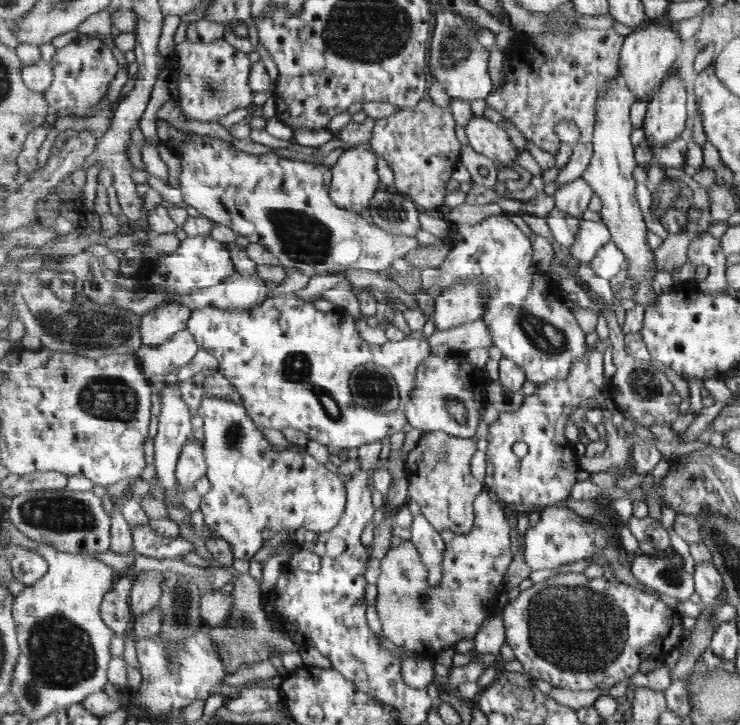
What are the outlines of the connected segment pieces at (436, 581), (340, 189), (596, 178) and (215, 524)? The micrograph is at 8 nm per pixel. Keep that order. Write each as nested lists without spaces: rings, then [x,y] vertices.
[[[422,514],[414,518],[411,541],[415,543],[425,566],[429,568],[429,584],[441,586],[446,543]]]
[[[365,143],[356,145],[352,149],[345,149],[340,154],[337,162],[332,166],[332,189],[330,195],[333,201],[342,209],[355,211],[357,214],[369,210],[369,202],[373,200],[375,192],[383,188],[379,174],[377,174],[377,154]]]
[[[622,78],[613,79],[609,83],[607,93],[601,93],[600,104],[597,105],[597,124],[594,132],[594,152],[591,158],[589,168],[583,173],[583,178],[593,188],[593,191],[599,198],[601,198],[602,206],[600,210],[601,218],[609,227],[612,234],[612,240],[617,247],[625,253],[628,260],[627,274],[635,281],[635,299],[634,303],[640,306],[651,307],[657,305],[657,301],[661,298],[661,291],[654,289],[653,277],[657,270],[657,254],[655,250],[647,245],[647,224],[643,220],[643,212],[639,208],[637,202],[637,192],[635,192],[635,178],[633,178],[633,170],[637,168],[638,164],[635,162],[635,146],[631,140],[633,134],[633,124],[631,124],[631,106],[635,106],[637,99],[648,100],[650,98],[637,98],[637,94],[633,90],[629,90],[626,81]]]
[[[205,394],[202,406],[196,412],[204,422],[204,439],[201,443],[208,467],[206,476],[211,482],[211,490],[202,497],[200,504],[204,526],[213,528],[229,542],[236,559],[252,559],[265,543],[284,531],[306,529],[323,534],[336,529],[348,504],[347,485],[340,474],[315,460],[305,447],[292,446],[287,450],[275,448],[243,405],[208,398]]]

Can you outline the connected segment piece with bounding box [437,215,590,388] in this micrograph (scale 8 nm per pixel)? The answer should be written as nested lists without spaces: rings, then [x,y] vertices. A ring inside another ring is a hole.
[[[493,215],[479,224],[450,224],[453,230],[452,247],[444,262],[439,264],[439,287],[445,289],[457,285],[463,277],[473,277],[479,281],[481,289],[487,289],[487,312],[483,319],[489,325],[493,335],[493,344],[502,352],[502,356],[510,358],[524,367],[526,380],[539,388],[556,379],[571,380],[569,372],[577,360],[581,360],[589,352],[587,333],[581,330],[575,314],[563,302],[563,291],[559,285],[550,280],[535,267],[533,263],[533,246],[519,226],[516,226],[505,215]]]

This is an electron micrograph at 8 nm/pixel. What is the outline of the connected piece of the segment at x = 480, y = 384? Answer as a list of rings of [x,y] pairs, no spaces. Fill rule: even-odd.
[[[457,354],[443,358],[429,355],[417,369],[416,390],[412,391],[411,401],[407,405],[408,424],[422,433],[441,431],[458,438],[474,438],[475,432],[479,428],[479,422],[482,420],[484,408],[487,405],[487,391],[485,389],[488,384],[489,380],[484,377],[483,373],[475,374],[475,368],[471,364],[467,364],[467,361],[457,360]],[[454,399],[460,401],[466,409],[465,423],[458,422],[451,415],[448,401],[453,401]]]

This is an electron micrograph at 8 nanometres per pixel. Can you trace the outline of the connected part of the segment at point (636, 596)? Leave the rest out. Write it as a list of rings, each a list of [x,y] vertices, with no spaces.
[[[561,573],[553,577],[549,577],[546,581],[534,584],[529,590],[520,591],[519,595],[507,602],[503,609],[500,610],[503,614],[504,625],[506,628],[506,641],[511,646],[515,658],[522,664],[524,673],[537,679],[549,682],[551,686],[557,688],[568,688],[574,691],[588,691],[597,688],[609,689],[623,680],[627,680],[630,676],[635,676],[639,673],[639,666],[644,660],[659,660],[663,662],[675,648],[680,648],[681,642],[684,640],[685,632],[683,629],[682,615],[676,608],[667,606],[663,600],[659,599],[657,594],[653,596],[643,592],[634,586],[629,586],[627,583],[622,583],[615,579],[605,579],[604,577],[589,578],[583,573]]]

